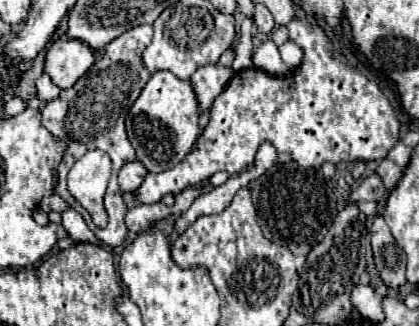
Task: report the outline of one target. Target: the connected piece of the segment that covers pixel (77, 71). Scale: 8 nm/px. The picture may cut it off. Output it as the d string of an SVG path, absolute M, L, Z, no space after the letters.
M58 39L46 51L44 71L60 89L72 87L94 65L92 49L78 39Z

